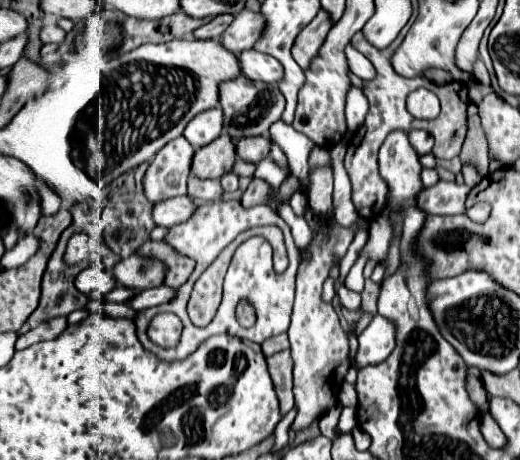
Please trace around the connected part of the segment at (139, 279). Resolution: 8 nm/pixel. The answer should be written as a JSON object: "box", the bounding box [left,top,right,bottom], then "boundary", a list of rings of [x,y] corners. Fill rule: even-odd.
{"box":[113,254,165,292],"boundary":[[[133,254],[125,260],[119,260],[113,266],[115,282],[125,288],[131,288],[135,292],[163,284],[163,276],[165,276],[165,266],[159,260],[141,258],[137,254]]]}

